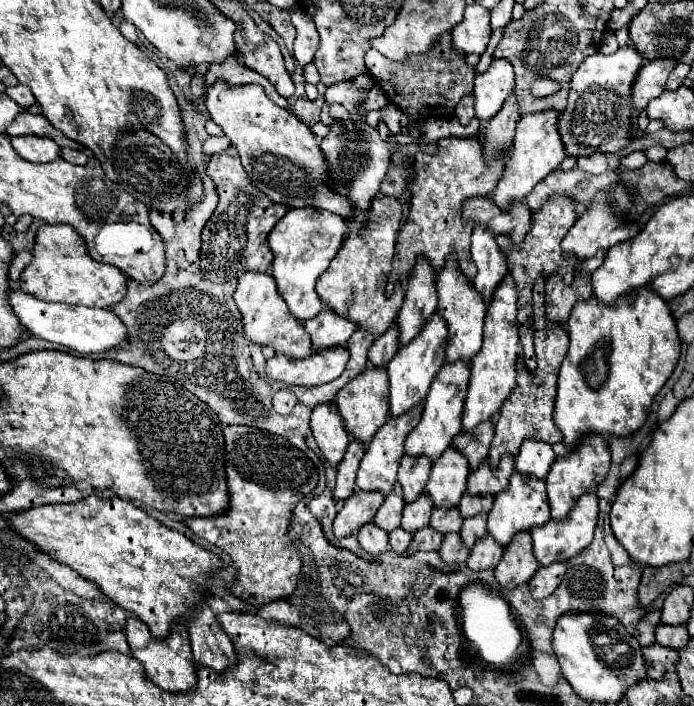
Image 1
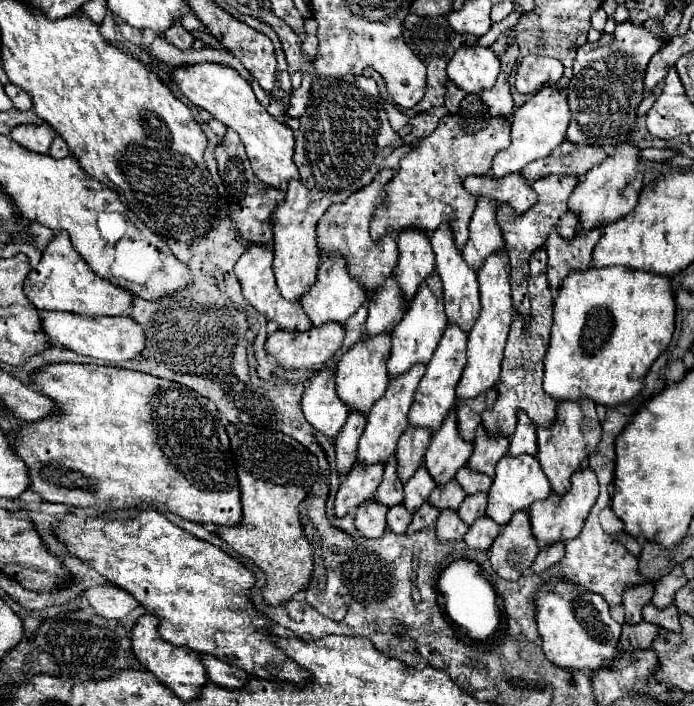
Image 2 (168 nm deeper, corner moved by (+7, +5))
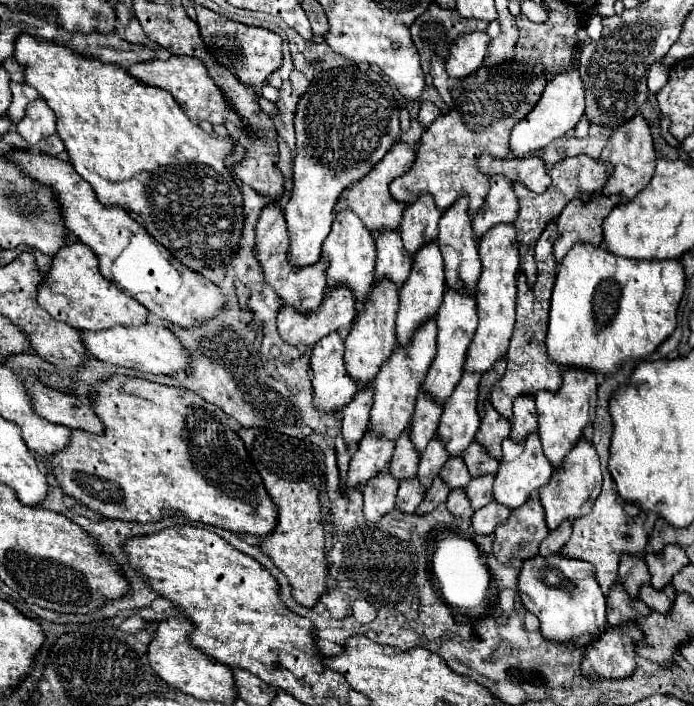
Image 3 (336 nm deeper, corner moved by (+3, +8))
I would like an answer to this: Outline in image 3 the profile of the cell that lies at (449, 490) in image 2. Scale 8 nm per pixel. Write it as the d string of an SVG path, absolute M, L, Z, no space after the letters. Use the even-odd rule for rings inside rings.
M450 457L446 465L440 471L440 479L450 487L450 489L466 489L470 483L470 473L462 461L462 457Z

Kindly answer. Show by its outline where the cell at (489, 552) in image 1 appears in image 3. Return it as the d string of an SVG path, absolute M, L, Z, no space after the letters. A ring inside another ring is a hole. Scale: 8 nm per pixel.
M492 501L492 503L488 503L486 507L482 507L480 511L474 513L472 527L478 535L492 535L494 529L498 525L502 525L502 521L506 521L508 517L510 517L510 509Z

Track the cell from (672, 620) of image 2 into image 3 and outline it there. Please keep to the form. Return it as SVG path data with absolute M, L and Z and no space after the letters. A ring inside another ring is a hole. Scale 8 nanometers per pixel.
M642 585L642 589L640 589L640 599L652 611L658 611L658 613L670 613L674 597L676 597L676 591L674 591L672 585L668 585L662 591L656 591L652 585Z

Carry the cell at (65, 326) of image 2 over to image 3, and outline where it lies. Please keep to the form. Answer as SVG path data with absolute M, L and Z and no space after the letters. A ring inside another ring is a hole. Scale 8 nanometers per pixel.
M138 325L138 327L114 327L114 329L104 329L98 333L92 331L80 331L80 341L86 347L88 355L110 361L120 367L128 367L131 375L139 376L142 373L156 373L156 375L172 375L176 371L186 371L188 367L188 353L182 349L180 341L170 333L168 327L162 325Z

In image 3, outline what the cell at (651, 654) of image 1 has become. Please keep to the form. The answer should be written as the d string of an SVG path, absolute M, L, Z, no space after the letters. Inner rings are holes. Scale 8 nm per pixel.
M616 583L606 597L606 611L610 627L620 627L628 621L638 623L642 617L650 615L650 609L644 605L644 601L632 601L620 583Z

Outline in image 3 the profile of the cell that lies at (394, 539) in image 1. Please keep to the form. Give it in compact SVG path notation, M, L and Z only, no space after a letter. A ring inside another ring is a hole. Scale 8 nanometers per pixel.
M406 479L400 483L400 489L398 489L398 495L396 495L396 505L402 513L414 513L416 507L422 503L422 487L418 483L418 479Z

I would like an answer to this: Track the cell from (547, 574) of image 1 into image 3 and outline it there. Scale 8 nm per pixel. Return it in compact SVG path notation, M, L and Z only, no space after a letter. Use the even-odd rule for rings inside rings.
M564 521L556 531L550 531L548 537L540 545L540 555L542 557L550 557L550 555L558 553L566 545L566 541L570 539L570 533L572 533L570 521Z

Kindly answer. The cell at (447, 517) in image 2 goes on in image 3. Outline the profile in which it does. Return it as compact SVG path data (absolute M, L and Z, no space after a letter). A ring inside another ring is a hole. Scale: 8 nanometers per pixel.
M456 489L456 491L450 491L448 495L448 501L446 501L446 507L452 515L456 517L462 517L464 521L470 521L472 519L472 507L470 507L470 501L466 497L466 491L462 489Z

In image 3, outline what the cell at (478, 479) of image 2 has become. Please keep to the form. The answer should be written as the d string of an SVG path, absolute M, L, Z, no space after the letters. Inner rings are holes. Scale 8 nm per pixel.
M472 443L466 453L462 455L466 467L468 467L468 473L472 477L484 477L484 475L496 475L498 471L498 461L488 457L488 453L480 447L480 443Z

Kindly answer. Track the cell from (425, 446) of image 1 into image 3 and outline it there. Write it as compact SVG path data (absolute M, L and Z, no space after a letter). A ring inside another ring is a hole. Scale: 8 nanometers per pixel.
M446 289L442 307L436 315L436 325L438 325L438 353L436 353L436 357L434 357L430 369L428 369L428 375L422 383L422 389L432 401L444 403L450 397L450 393L456 389L456 385L462 377L466 351L468 351L468 345L470 345L470 341L474 337L474 331L476 331L476 325L478 325L476 301L468 295Z

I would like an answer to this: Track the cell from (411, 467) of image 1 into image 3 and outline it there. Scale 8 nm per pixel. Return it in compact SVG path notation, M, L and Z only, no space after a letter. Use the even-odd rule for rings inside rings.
M418 393L416 411L410 421L410 439L418 453L422 453L430 443L430 439L436 435L440 415L442 415L442 407L430 401L430 397L426 397L424 393Z

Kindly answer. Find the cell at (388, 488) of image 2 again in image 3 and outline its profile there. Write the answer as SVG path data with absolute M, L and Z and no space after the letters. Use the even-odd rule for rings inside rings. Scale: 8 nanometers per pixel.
M408 429L398 437L396 441L396 451L394 457L390 461L390 475L396 481L404 481L404 479L414 479L416 469L418 469L418 451L412 445L410 437L408 437Z

